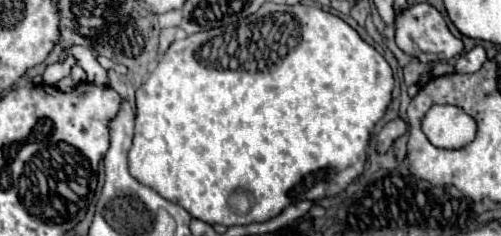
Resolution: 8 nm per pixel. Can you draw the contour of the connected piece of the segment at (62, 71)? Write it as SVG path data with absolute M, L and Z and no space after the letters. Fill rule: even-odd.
M72 54L64 56L62 60L58 60L56 64L52 64L52 66L48 66L48 68L46 68L46 72L44 72L44 82L54 86L54 84L56 84L60 78L70 76L72 66L76 66L76 64L78 64L78 60L76 60Z

